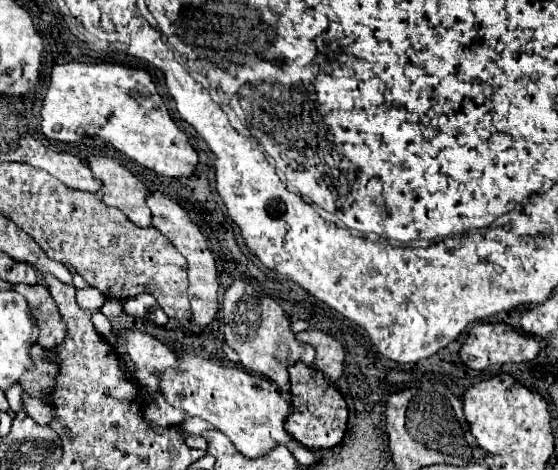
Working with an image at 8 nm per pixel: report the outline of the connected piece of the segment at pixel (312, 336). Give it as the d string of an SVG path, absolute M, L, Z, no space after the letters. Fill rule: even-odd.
M306 329L296 333L296 339L300 343L310 343L316 349L316 359L314 365L320 369L328 381L336 381L342 375L342 361L344 361L344 347L330 337L328 333L316 331L316 329Z

